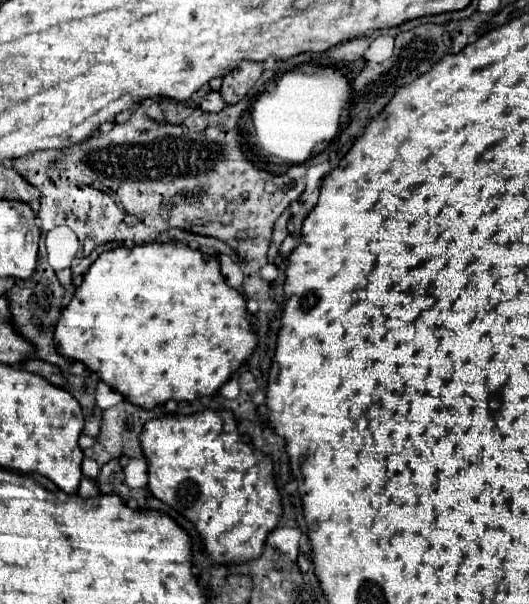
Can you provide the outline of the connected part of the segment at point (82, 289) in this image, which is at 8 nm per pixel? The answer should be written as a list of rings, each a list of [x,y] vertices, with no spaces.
[[[150,242],[132,248],[120,246],[98,256],[60,314],[54,342],[58,354],[82,362],[130,404],[152,410],[172,398],[192,402],[200,396],[212,396],[228,382],[256,348],[258,340],[250,330],[250,320],[246,298],[226,284],[216,258],[212,262],[210,256],[180,242]]]

